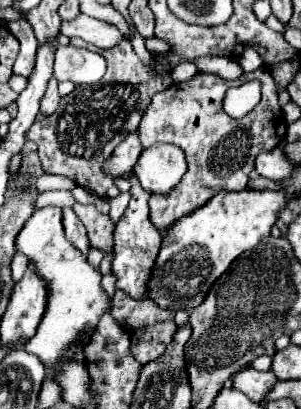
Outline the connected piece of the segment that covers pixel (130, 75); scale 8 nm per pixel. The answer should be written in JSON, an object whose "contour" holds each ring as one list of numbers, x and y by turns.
{"contour":[[79,37,71,38,70,44,106,57,106,75,94,85,78,85,70,95,62,97,58,109,48,117,38,119,26,137,38,145,38,155,46,173,64,175,76,185,90,189,98,197,110,199,118,195,118,189,114,179,102,173,102,163,130,133,138,129,142,113,150,105,152,95,168,89,168,85,172,85,172,77,166,69,164,73,154,73,150,67,146,67,134,53,128,39,108,51,98,51,96,46,81,42]]}

